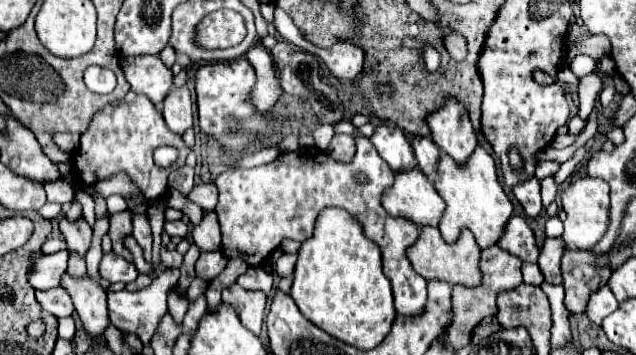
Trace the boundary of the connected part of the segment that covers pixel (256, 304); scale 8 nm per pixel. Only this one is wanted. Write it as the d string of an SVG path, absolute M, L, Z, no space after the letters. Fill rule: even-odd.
M239 284L223 290L223 302L227 302L229 306L233 306L235 312L239 314L241 324L243 324L247 330L251 330L253 334L257 334L257 336L259 336L261 324L263 324L265 300L267 300L265 294L247 292L247 290L243 290Z

